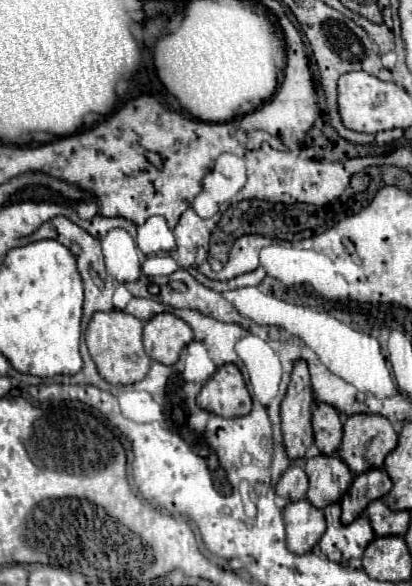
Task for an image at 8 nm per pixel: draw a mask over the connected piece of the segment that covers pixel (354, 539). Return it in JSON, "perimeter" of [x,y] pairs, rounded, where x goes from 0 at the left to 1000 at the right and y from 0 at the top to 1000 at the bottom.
{"perimeter":[[[806,857],[786,867],[796,901],[777,922],[782,942],[811,959],[840,959],[850,952],[874,952],[883,932],[913,915],[888,877],[869,881],[854,894],[825,887],[825,860]]]}

